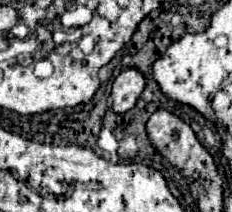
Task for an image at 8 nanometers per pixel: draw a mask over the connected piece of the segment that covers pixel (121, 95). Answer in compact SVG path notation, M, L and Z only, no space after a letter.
M124 69L112 85L112 109L116 113L130 111L146 87L146 77L138 69Z

